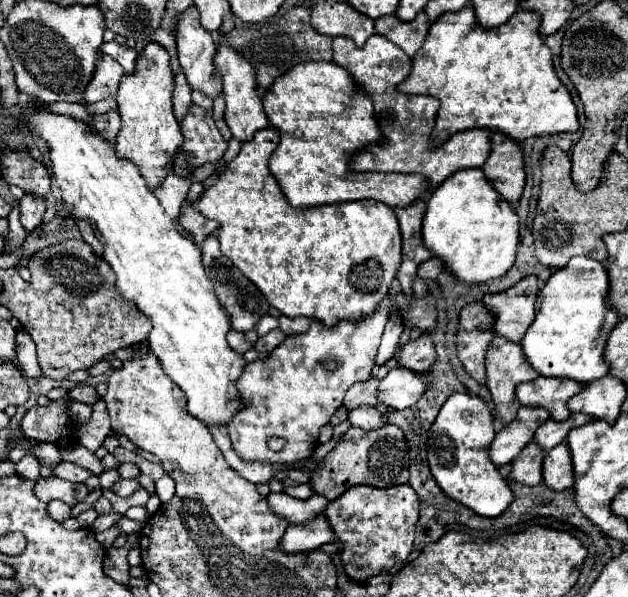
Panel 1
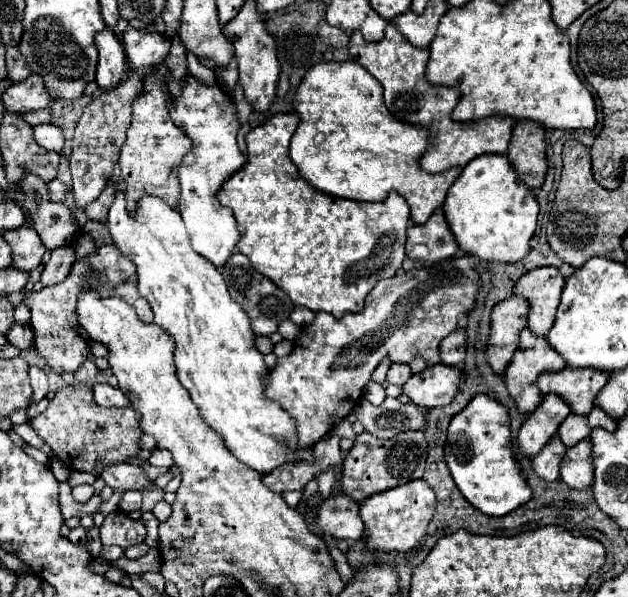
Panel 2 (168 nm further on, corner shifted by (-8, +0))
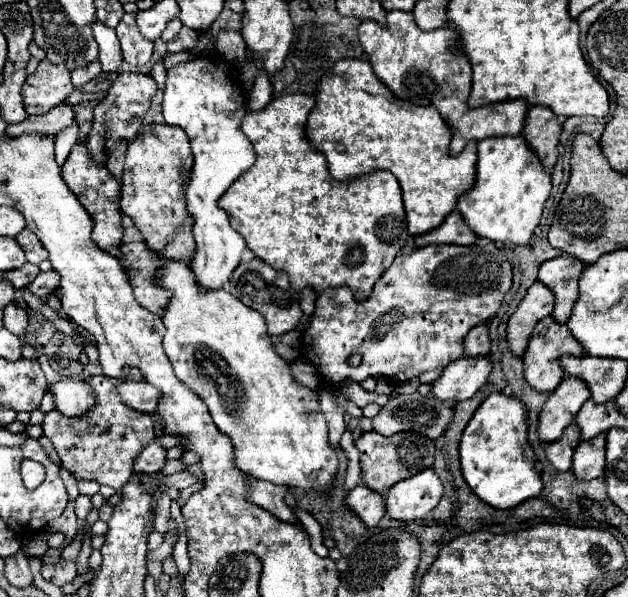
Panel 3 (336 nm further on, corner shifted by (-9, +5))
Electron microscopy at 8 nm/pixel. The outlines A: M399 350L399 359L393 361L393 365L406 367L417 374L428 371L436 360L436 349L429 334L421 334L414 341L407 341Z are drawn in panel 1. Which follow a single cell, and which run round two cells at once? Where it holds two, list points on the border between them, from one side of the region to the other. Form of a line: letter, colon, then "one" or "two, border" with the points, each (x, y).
A: one

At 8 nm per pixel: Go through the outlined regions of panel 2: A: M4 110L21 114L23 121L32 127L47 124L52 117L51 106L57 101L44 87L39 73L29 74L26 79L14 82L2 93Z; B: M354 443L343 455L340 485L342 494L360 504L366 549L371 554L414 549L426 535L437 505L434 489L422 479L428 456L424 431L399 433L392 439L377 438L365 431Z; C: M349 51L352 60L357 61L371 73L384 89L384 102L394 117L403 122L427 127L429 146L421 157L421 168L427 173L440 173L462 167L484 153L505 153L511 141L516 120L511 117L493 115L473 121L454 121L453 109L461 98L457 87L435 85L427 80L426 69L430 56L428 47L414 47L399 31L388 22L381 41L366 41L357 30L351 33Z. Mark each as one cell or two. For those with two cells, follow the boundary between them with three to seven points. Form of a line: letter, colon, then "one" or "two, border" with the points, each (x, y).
A: two, border (49, 108), (41, 108), (21, 114)
B: two, border (421, 479), (410, 480), (390, 489), (371, 494), (359, 503)
C: one

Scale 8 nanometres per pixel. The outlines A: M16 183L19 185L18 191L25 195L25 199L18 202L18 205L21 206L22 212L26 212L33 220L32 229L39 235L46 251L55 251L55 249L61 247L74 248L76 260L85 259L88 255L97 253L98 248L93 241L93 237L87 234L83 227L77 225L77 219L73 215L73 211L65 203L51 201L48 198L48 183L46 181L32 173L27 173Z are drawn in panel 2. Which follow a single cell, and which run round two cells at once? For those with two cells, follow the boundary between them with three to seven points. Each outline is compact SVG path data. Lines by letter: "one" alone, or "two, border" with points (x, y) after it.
A: one

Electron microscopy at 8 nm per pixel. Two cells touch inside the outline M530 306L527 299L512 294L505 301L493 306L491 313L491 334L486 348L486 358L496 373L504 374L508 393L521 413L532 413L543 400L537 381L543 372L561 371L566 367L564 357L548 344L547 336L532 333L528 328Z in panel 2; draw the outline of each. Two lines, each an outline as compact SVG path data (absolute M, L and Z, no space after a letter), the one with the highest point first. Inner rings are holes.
M512 294L493 306L491 334L486 348L486 358L496 373L504 374L520 343L520 334L528 328L530 306L527 299Z
M529 328L521 331L519 347L515 350L511 363L504 372L508 393L512 395L521 413L532 413L543 400L544 396L537 384L540 375L543 372L561 371L564 367L566 367L564 357L559 356L559 353L548 344L547 336L536 335Z

